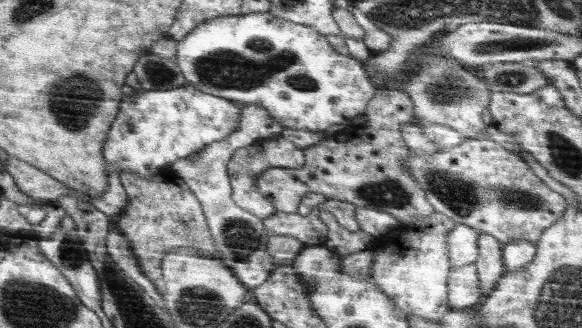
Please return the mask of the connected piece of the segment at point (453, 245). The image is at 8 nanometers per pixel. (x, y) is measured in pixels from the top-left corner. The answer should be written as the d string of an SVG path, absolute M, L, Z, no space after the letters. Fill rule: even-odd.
M455 223L447 236L448 255L451 269L475 263L479 254L479 236L481 232L462 223Z

